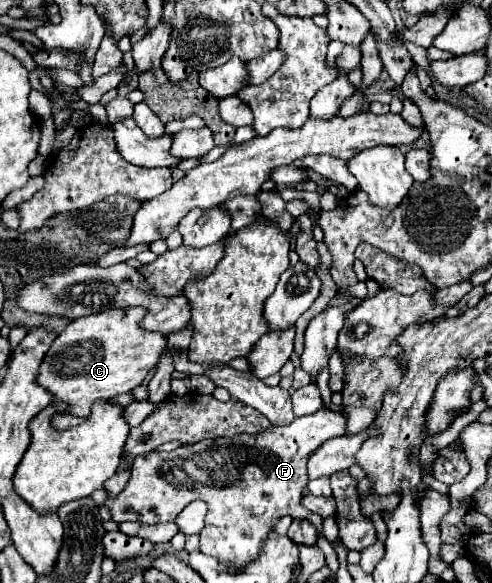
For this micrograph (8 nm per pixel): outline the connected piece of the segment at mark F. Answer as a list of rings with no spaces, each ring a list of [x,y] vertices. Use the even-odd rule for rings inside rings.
[[[321,408],[317,410],[317,414],[309,414],[309,416],[301,416],[301,418],[295,418],[293,424],[289,426],[271,426],[267,428],[263,434],[237,434],[237,436],[229,436],[229,438],[215,438],[215,440],[205,440],[205,442],[197,442],[193,446],[183,446],[183,448],[177,448],[173,452],[149,452],[149,454],[143,454],[143,456],[137,456],[135,462],[133,462],[133,470],[131,470],[131,478],[125,486],[125,490],[117,496],[117,498],[107,498],[107,506],[111,510],[111,516],[115,522],[125,522],[125,520],[133,520],[133,522],[143,522],[143,524],[161,524],[161,522],[171,522],[175,520],[175,516],[193,500],[205,500],[209,510],[207,510],[207,516],[205,516],[205,528],[201,530],[199,536],[199,550],[203,554],[209,554],[209,556],[215,556],[215,558],[221,558],[225,562],[233,562],[237,566],[241,566],[241,562],[251,562],[255,556],[257,556],[257,550],[261,548],[261,538],[265,538],[265,526],[269,526],[269,522],[273,522],[273,518],[283,518],[283,516],[293,516],[293,518],[301,518],[301,520],[307,520],[315,526],[317,530],[317,536],[321,536],[323,532],[323,518],[319,518],[317,514],[309,512],[303,504],[301,504],[301,498],[305,496],[305,488],[307,488],[307,482],[309,482],[309,476],[307,476],[307,456],[313,454],[323,442],[327,442],[329,438],[333,436],[343,436],[347,432],[347,416],[343,412],[331,412],[327,408]]]

